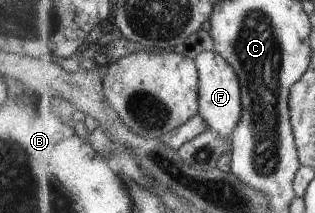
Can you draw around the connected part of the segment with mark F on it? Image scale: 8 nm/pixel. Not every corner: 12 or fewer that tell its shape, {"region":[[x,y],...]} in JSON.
{"region":[[220,53],[196,61],[200,113],[231,143],[243,113],[240,77]]}

